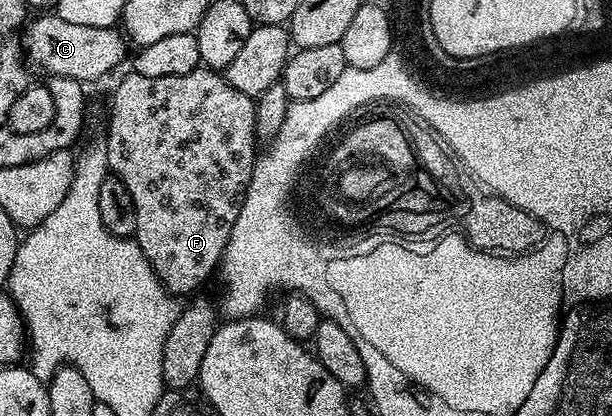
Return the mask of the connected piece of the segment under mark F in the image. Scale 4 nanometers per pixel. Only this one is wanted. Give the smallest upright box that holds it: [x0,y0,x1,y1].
[103,67,259,298]

